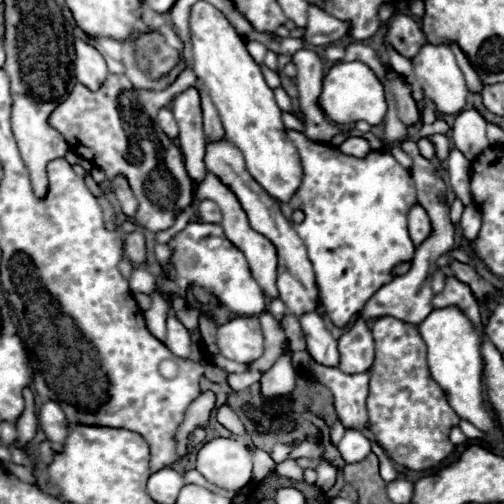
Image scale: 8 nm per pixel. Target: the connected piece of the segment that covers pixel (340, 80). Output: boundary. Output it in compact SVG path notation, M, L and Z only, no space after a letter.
M336 62L324 78L320 106L324 108L324 114L336 124L352 124L358 120L366 120L368 124L376 126L384 120L388 112L384 84L364 62Z

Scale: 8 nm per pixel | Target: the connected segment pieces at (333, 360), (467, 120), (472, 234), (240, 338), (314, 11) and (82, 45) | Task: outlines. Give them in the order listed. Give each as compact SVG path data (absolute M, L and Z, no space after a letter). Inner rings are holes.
M318 312L302 314L302 316L300 316L300 326L302 326L304 336L306 336L308 354L310 354L316 362L320 362L320 364L338 366L336 340L334 340L332 334L326 330L320 314L318 314Z
M466 108L456 116L452 126L452 140L468 160L476 160L484 150L490 148L486 138L486 120L478 110Z
M470 204L464 208L464 214L462 214L462 220L460 220L460 226L464 230L464 236L468 240L474 240L480 232L480 226L482 226L482 216L480 216L480 210L476 208L476 204Z
M256 316L234 318L218 328L216 344L222 356L240 364L252 364L264 352L264 338Z
M310 4L308 6L308 26L304 40L312 46L330 46L342 38L346 38L352 30L350 22L342 22L328 12L324 12L320 6Z
M76 40L74 46L76 46L76 78L78 78L78 82L92 90L100 88L108 76L106 60L92 44L88 44L84 40Z

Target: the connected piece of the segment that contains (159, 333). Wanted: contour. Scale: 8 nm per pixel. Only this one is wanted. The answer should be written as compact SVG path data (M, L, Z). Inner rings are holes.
M156 290L150 294L152 298L152 304L150 308L144 312L144 318L146 318L146 324L148 324L148 330L164 342L166 338L166 318L168 318L168 310L170 310L170 302Z

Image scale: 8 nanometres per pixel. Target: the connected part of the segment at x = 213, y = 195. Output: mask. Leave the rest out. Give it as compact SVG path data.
M208 172L206 178L200 182L200 186L198 186L198 190L196 190L196 198L198 198L198 200L210 198L210 200L214 200L214 202L220 206L220 210L222 210L222 228L224 228L224 234L228 236L228 240L230 240L236 248L240 248L240 250L244 252L244 256L246 256L246 260L248 260L248 264L250 264L252 276L254 276L256 282L260 284L262 292L264 292L268 298L278 298L278 288L276 288L276 276L278 276L278 274L276 274L276 264L278 264L276 246L274 246L266 236L262 236L260 232L256 232L256 230L250 226L248 216L246 216L240 200L236 198L236 194L234 194L226 184L222 184L222 180L220 180L216 174Z

